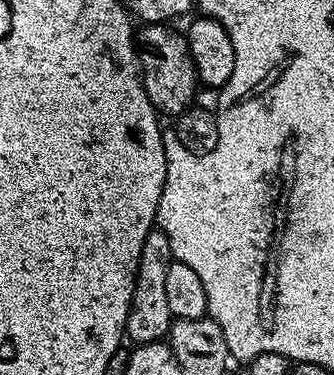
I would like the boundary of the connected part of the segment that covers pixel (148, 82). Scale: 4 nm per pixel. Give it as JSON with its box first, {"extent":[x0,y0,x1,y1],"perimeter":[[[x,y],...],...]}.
{"extent":[137,23,197,117],"perimeter":[[[149,23],[137,31],[138,57],[141,64],[143,85],[147,96],[160,116],[178,117],[192,106],[197,80],[195,66],[189,53],[186,34],[174,31],[174,26]]]}

